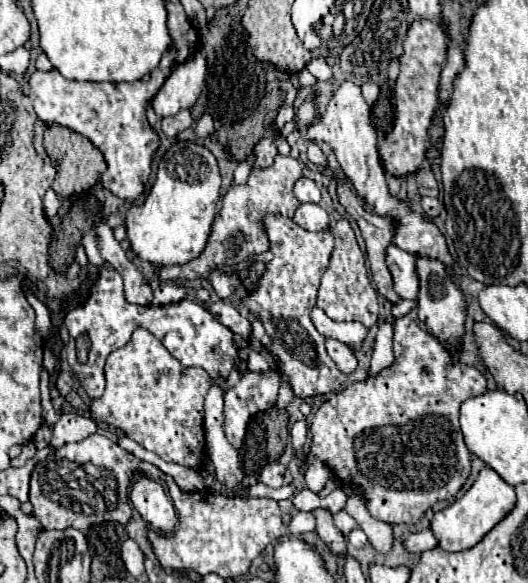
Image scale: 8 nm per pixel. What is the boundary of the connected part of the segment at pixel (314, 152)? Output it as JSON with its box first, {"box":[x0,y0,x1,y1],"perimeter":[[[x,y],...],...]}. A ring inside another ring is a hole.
{"box":[308,143,328,167],"perimeter":[[[308,143],[308,159],[320,167],[328,167],[328,159],[324,155],[324,151],[316,145],[316,143]]]}

